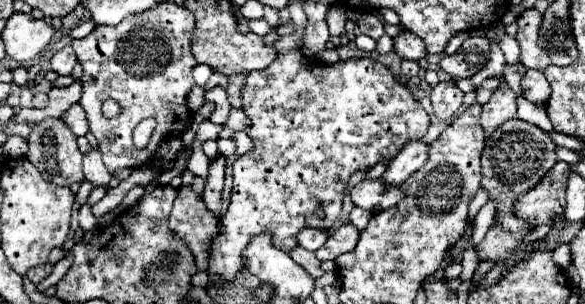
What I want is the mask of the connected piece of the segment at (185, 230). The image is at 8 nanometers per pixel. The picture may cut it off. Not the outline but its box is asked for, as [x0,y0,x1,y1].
[169,185,217,271]

